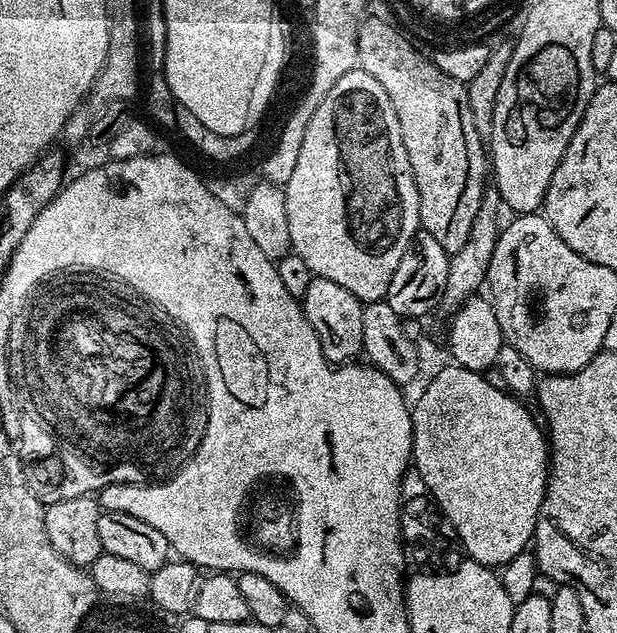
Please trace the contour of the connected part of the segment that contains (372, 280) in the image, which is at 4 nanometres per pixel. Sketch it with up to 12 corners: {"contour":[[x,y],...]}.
{"contour":[[357,66],[283,185],[313,277],[385,299],[420,228],[398,114]]}

